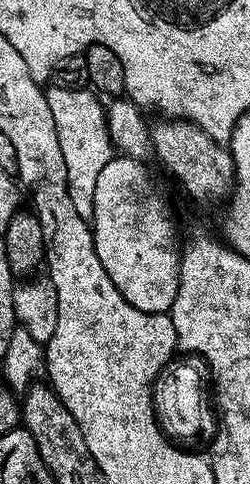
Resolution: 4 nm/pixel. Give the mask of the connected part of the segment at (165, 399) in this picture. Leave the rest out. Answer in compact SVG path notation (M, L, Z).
M198 355L168 361L155 379L152 390L156 422L170 440L178 445L195 448L210 443L217 429L217 416L211 401L206 362Z

